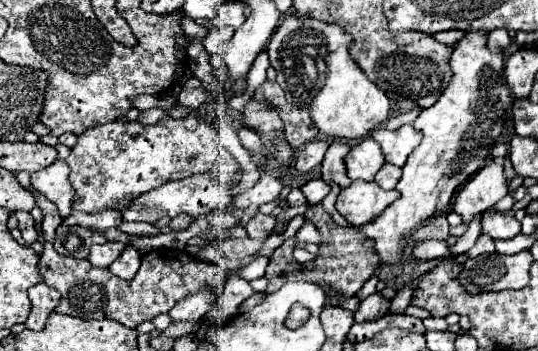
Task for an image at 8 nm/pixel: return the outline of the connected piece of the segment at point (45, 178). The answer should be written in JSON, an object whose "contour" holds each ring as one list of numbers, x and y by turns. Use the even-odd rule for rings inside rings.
{"contour":[[56,160,50,166,32,174,32,186,58,206,58,212,66,218,72,212,74,188,68,182,70,166,66,160]]}

